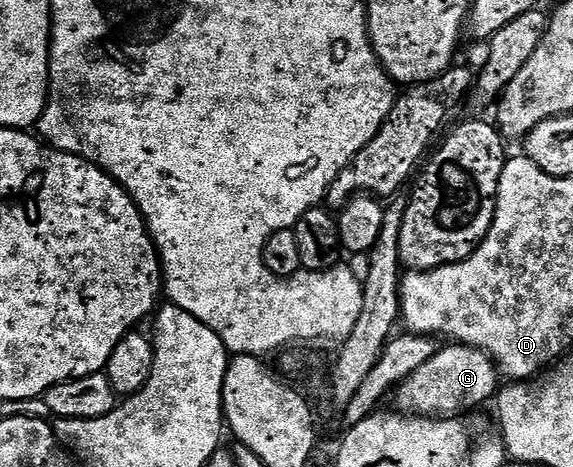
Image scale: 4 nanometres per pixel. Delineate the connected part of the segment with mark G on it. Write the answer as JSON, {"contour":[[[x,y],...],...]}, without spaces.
{"contour":[[[445,346],[448,347],[445,350],[444,347],[437,349],[436,354],[426,360],[422,368],[418,368],[418,372],[396,387],[394,399],[397,411],[426,418],[450,418],[463,415],[463,410],[472,410],[483,402],[491,403],[495,399],[502,375],[489,354],[476,346]]]}

